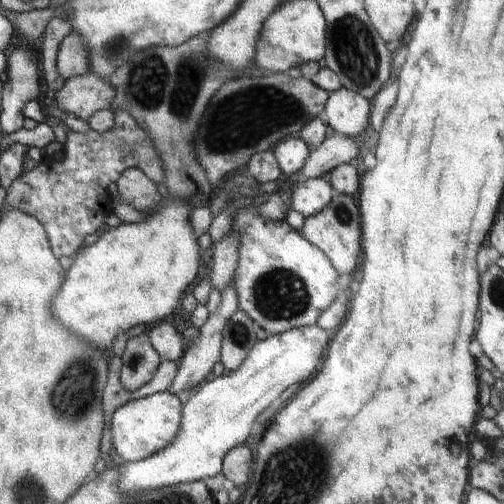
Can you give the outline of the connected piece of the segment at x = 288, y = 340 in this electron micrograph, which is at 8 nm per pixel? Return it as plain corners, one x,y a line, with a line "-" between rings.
317,325
302,326
290,331
270,335
265,340
259,340
246,356
243,365
230,376
216,378
213,382
204,382
192,392
190,400
184,404
184,416
180,435
169,447
159,451
156,455
142,461
126,461
121,466
121,479
118,489
126,495
132,490
136,492
154,492
161,489
181,486
182,484
204,481
206,478
214,478
220,472
224,472
224,460
226,456
237,446
242,445
244,438
250,434
254,418
284,390
294,384
300,387
300,382
312,376
320,362
322,350
328,346
328,331

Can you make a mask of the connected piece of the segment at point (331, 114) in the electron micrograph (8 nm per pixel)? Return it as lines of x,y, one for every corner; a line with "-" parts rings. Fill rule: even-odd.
341,87
330,93
322,118
339,134
356,136
370,122
370,102
364,96

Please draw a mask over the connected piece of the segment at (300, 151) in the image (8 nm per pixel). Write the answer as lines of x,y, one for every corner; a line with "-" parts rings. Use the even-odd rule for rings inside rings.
290,135
278,142
272,152
284,177
288,178
301,170
310,154
310,148
299,138
299,135

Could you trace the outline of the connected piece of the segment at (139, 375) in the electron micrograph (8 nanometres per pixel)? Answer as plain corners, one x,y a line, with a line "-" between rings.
150,330
131,338
122,358
121,383
130,392
136,392
148,384
163,362
163,357
153,346

